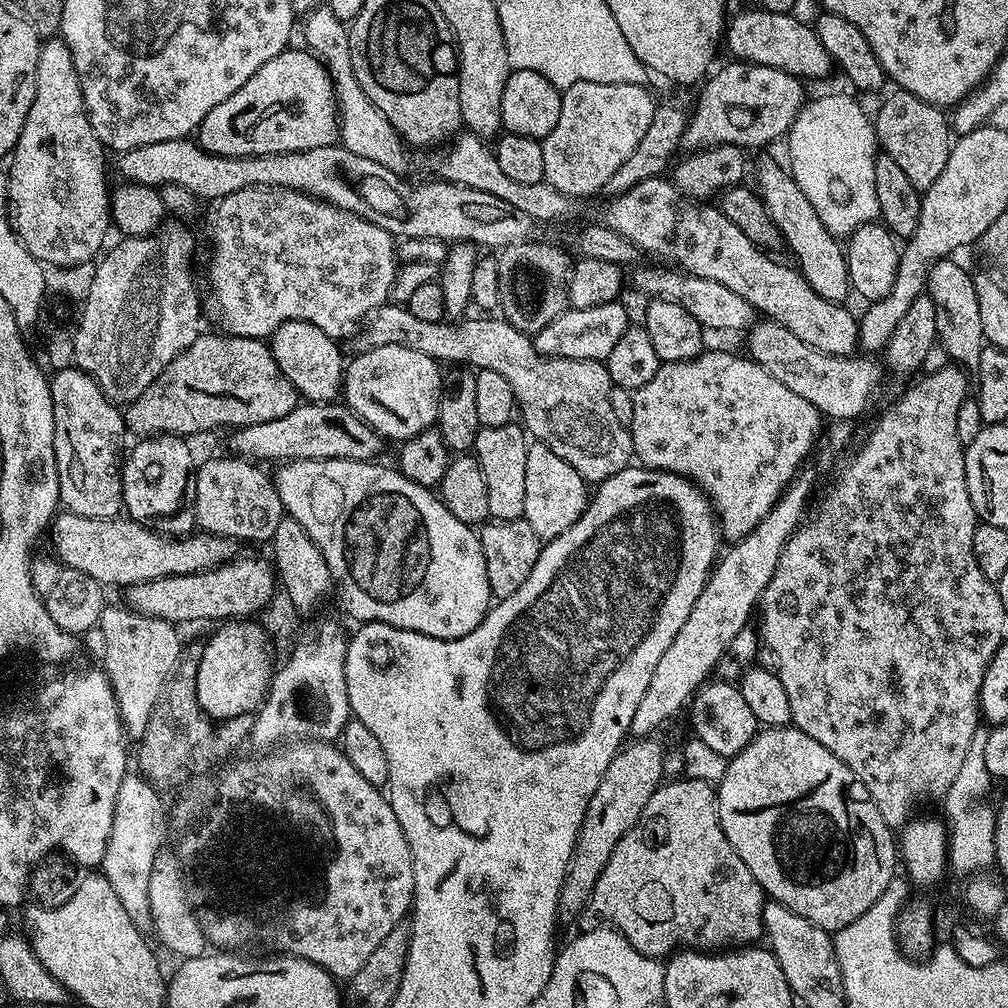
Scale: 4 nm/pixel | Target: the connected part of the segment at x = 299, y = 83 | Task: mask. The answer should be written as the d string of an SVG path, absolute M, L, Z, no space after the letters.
M292 46L278 53L274 58L270 58L270 62L266 62L266 66L262 66L256 71L241 88L234 90L234 94L230 94L230 98L226 98L226 102L218 102L218 106L214 106L214 110L210 110L210 114L206 114L206 118L198 129L198 143L204 151L215 156L265 156L266 154L286 154L287 152L301 152L302 150L318 150L318 146L330 146L337 143L339 134L340 121L338 119L336 91L332 85L332 76L328 73L328 67L317 56L313 56L311 52L307 50L299 52L295 46Z

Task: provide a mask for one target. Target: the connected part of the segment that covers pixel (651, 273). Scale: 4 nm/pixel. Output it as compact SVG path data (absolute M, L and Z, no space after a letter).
M646 264L637 267L630 276L635 286L646 293L646 296L678 302L679 305L685 306L703 325L706 330L741 330L745 331L750 328L756 320L755 308L750 306L744 298L729 290L722 283L713 282L709 279L690 276L683 271L669 268L656 268L646 266Z

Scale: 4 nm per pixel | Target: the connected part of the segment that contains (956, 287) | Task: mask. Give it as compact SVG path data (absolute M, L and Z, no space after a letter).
M945 258L939 260L934 267L928 272L928 283L926 285L927 295L932 297L932 301L936 303L936 338L938 344L945 348L946 354L948 355L949 361L953 365L959 366L965 370L975 370L978 367L980 359L982 358L982 350L986 346L986 341L984 335L982 334L982 318L980 317L980 313L978 311L978 294L974 290L974 282L972 281L972 276L969 273L964 273L962 269L959 268L958 265L955 264L955 259Z

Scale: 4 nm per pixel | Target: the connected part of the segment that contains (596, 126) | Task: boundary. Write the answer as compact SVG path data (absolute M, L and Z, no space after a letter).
M574 82L574 86L563 89L560 97L558 122L554 130L542 141L542 159L544 162L543 183L554 186L562 194L573 198L592 196L596 191L607 189L610 178L634 154L642 134L650 130L657 101L647 92L644 84L607 84L606 82Z

